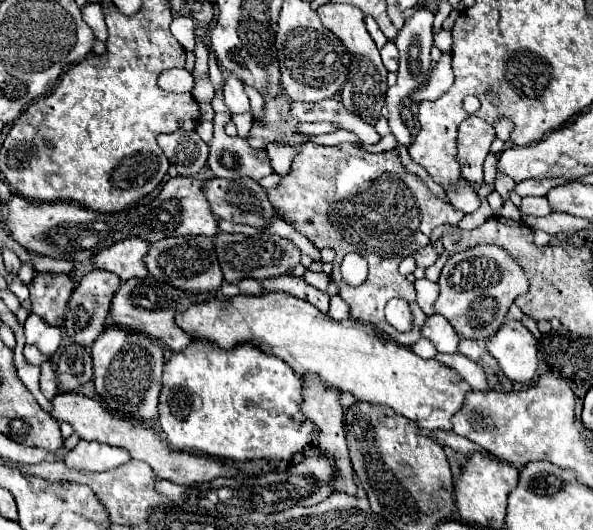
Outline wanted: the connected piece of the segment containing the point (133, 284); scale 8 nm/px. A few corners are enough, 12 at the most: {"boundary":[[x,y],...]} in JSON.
{"boundary":[[130,279],[110,317],[170,351],[190,345],[176,311],[200,303],[166,281]]}

